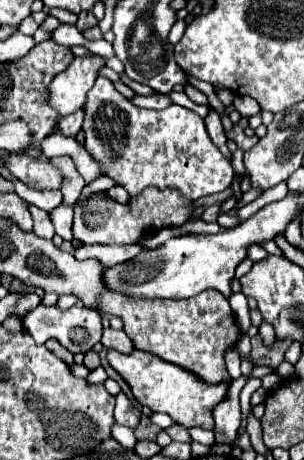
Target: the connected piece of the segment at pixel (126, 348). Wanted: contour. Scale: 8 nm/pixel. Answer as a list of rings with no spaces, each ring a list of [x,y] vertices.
[[[104,328],[104,334],[102,334],[102,346],[104,348],[112,348],[112,350],[118,350],[122,354],[128,354],[134,350],[134,344],[132,340],[126,336],[124,330],[112,330],[112,328]]]

